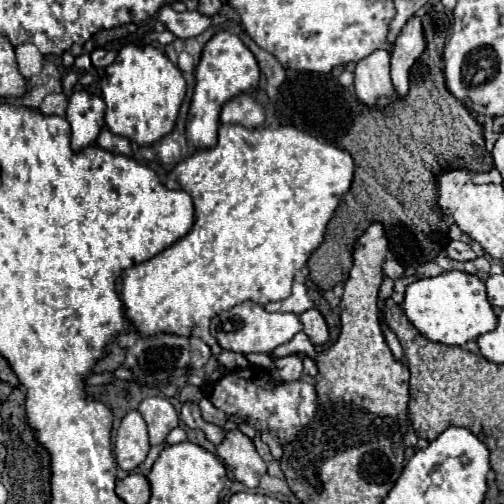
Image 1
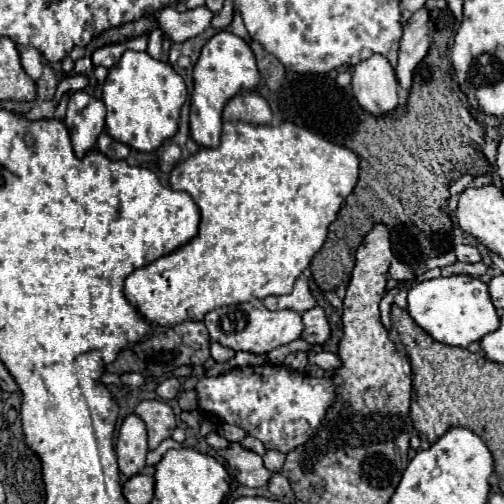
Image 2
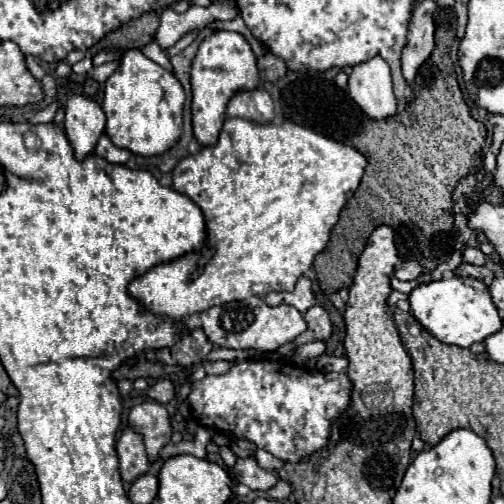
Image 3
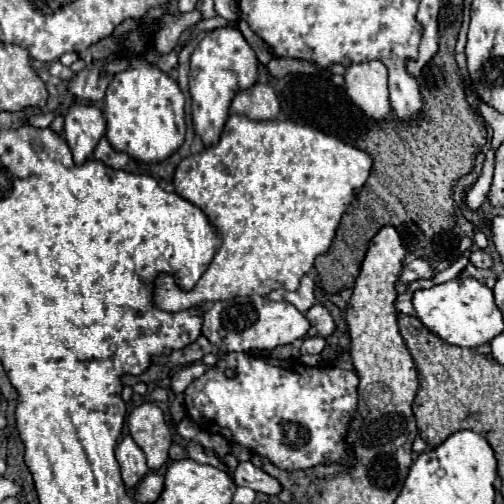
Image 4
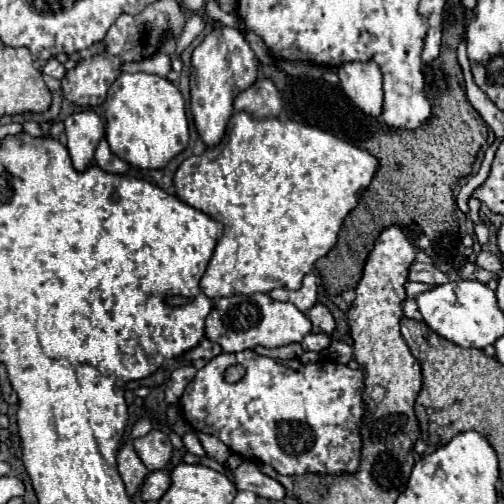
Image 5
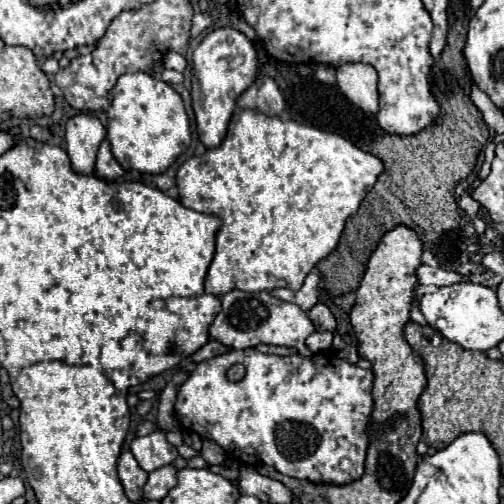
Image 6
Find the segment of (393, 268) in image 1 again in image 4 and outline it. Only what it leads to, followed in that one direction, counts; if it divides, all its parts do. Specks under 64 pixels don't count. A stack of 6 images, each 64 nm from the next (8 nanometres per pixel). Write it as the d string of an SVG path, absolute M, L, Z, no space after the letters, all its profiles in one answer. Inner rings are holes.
M426 260L406 262L402 276L400 276L400 280L406 282L406 284L414 282L414 280L432 280L432 278L434 278L434 270L430 268L430 264Z

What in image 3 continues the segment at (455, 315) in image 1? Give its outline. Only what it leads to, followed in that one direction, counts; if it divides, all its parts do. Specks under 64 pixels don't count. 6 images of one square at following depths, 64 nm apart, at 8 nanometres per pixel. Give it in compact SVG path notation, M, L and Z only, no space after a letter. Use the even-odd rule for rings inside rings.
M444 278L428 284L420 284L410 292L410 306L414 318L440 342L470 348L474 342L484 342L488 336L502 328L502 318L492 302L490 290L476 278Z

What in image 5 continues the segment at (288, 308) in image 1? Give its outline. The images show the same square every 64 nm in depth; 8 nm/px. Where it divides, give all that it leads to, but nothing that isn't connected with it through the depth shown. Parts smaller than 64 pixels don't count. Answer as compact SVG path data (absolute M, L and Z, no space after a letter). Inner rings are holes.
M306 274L300 290L288 290L288 288L276 288L270 292L274 300L280 302L292 302L300 312L308 312L316 304L316 274Z

